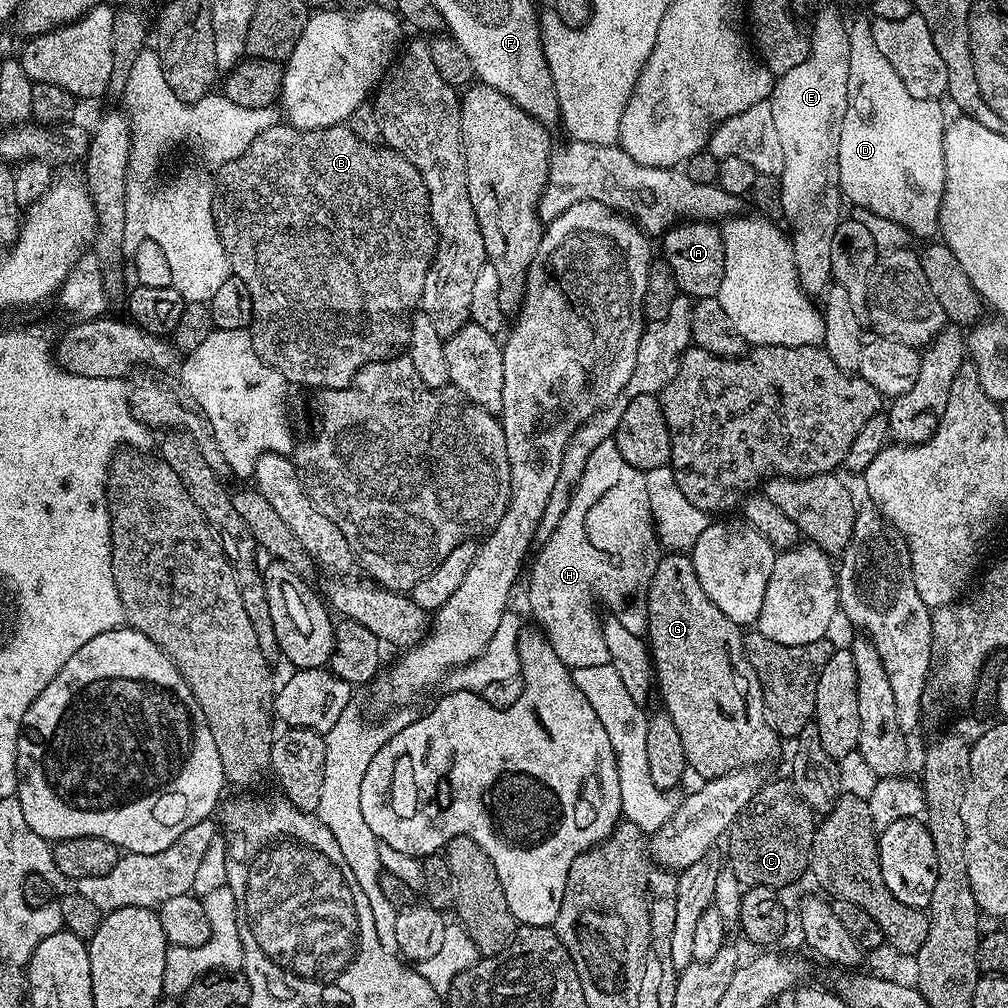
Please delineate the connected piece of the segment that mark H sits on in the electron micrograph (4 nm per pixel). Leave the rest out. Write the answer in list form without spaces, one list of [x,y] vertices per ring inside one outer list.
[[[615,439],[602,442],[602,446],[598,446],[598,450],[590,454],[586,468],[582,470],[582,478],[572,489],[570,506],[566,506],[562,522],[558,522],[554,534],[543,541],[545,544],[541,546],[540,553],[532,564],[528,600],[532,603],[533,614],[536,615],[535,623],[554,654],[558,654],[558,658],[569,670],[609,663],[602,624],[598,616],[596,620],[596,612],[592,609],[592,592],[602,603],[609,604],[613,613],[620,614],[631,602],[632,596],[639,592],[641,595],[648,581],[652,579],[661,546],[656,539],[649,502],[644,473],[630,466],[630,462],[626,462],[622,454],[618,454]]]

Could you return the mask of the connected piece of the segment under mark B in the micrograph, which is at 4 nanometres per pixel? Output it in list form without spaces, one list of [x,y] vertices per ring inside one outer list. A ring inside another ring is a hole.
[[[274,123],[263,128],[239,158],[221,163],[220,173],[214,176],[213,217],[222,238],[222,246],[228,255],[231,275],[242,278],[242,282],[246,282],[246,290],[250,290],[250,331],[254,350],[258,358],[262,358],[262,362],[284,375],[289,385],[305,384],[311,390],[345,388],[356,377],[360,368],[375,360],[385,359],[392,350],[388,348],[395,344],[403,345],[407,341],[410,313],[420,304],[420,295],[426,286],[426,274],[432,265],[432,257],[436,255],[437,238],[432,220],[428,216],[428,191],[418,170],[402,153],[387,146],[375,148],[374,145],[359,140],[348,127],[347,123],[342,123],[301,132],[287,123]]]

